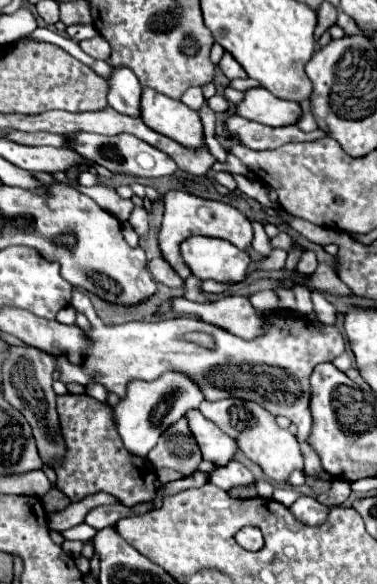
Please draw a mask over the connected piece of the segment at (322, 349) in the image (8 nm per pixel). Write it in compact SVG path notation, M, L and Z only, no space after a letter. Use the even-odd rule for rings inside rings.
M72 289L72 307L84 313L92 323L92 329L86 331L86 335L94 345L88 349L82 365L72 365L64 357L58 359L62 383L74 381L86 385L90 379L94 379L108 391L118 393L118 397L124 397L126 385L132 379L152 381L166 371L176 371L192 379L206 401L238 397L258 403L272 415L290 417L290 421L298 427L298 439L306 439L312 425L310 375L314 367L324 361L334 361L346 351L346 341L338 325L320 323L316 327L310 319L294 311L272 311L266 315L262 335L246 341L232 335L230 331L224 331L222 327L192 317L176 317L156 323L134 321L124 325L104 325L94 313L88 295L78 289ZM188 333L210 335L214 339L214 349L186 341L184 335Z

